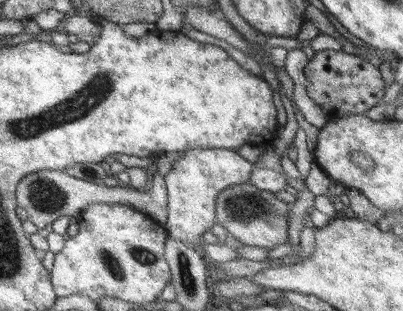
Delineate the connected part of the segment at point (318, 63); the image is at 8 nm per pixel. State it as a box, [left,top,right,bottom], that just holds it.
[305,50,387,119]

